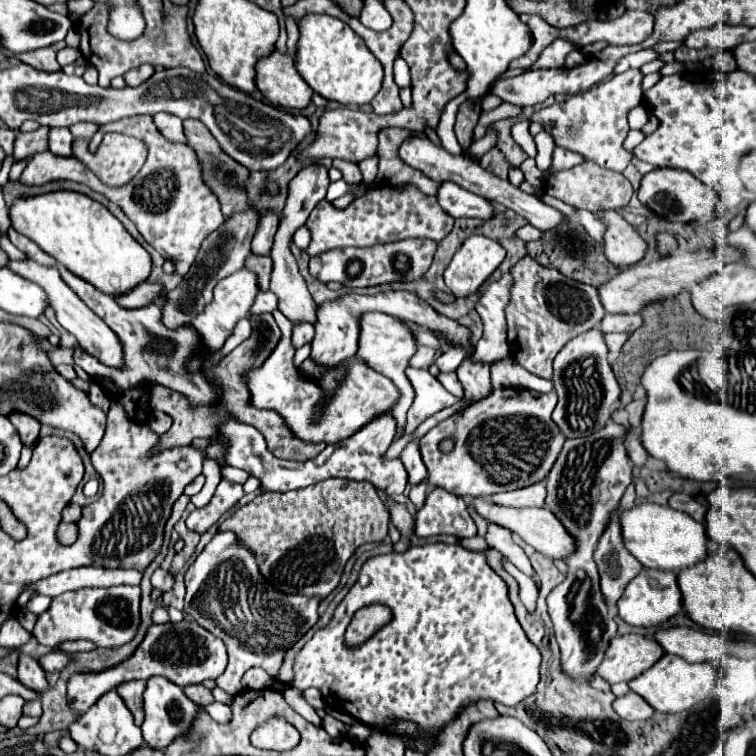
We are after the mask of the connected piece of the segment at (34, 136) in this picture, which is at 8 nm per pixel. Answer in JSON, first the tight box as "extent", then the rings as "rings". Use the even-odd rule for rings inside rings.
{"extent":[15,126,47,160],"rings":[[[39,126],[33,132],[21,132],[17,130],[15,134],[15,160],[21,158],[31,158],[35,152],[41,152],[47,148],[47,126]]]}

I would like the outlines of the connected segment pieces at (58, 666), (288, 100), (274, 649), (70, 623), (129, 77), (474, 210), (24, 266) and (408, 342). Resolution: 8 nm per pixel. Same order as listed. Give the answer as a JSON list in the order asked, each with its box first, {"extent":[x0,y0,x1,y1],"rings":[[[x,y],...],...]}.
[{"extent":[39,652,69,672],"rings":[[[49,652],[39,660],[39,664],[45,672],[61,672],[67,662],[69,662],[69,656],[63,652]]]},{"extent":[257,52,313,110],"rings":[[[273,52],[257,62],[259,92],[275,106],[303,110],[311,104],[313,90],[295,68],[295,60],[287,54]]]},{"extent":[183,532,321,696],"rings":[[[233,532],[215,534],[215,538],[189,566],[185,586],[187,596],[183,612],[199,626],[217,634],[227,646],[229,664],[215,684],[231,696],[239,692],[239,680],[253,666],[261,666],[271,676],[277,676],[285,650],[289,650],[319,618],[317,606],[321,598],[287,596],[265,586],[253,554],[237,544]]]},{"extent":[33,586,139,648],"rings":[[[111,586],[111,588],[79,588],[55,596],[51,606],[39,614],[33,636],[51,648],[63,640],[87,638],[103,648],[121,646],[129,642],[139,628],[139,586]]]},{"extent":[123,64,155,86],"rings":[[[145,64],[145,66],[139,66],[139,68],[129,70],[123,78],[125,78],[125,82],[127,82],[129,86],[139,86],[139,84],[141,84],[141,82],[145,82],[153,72],[155,72],[155,70],[153,70],[153,66]]]},{"extent":[437,182,493,218],"rings":[[[441,182],[439,190],[437,190],[437,200],[441,204],[441,208],[451,214],[453,218],[491,218],[493,216],[493,208],[491,202],[461,188],[455,182]]]},{"extent":[7,258,123,366],"rings":[[[25,258],[25,260],[9,260],[7,266],[9,266],[13,272],[17,272],[17,274],[21,274],[23,278],[27,278],[27,280],[39,284],[39,286],[45,290],[47,300],[49,300],[49,306],[55,310],[57,322],[59,322],[67,332],[71,332],[71,334],[79,340],[79,344],[83,346],[85,352],[89,352],[91,356],[99,358],[101,362],[105,362],[105,364],[109,364],[109,366],[121,366],[121,362],[123,362],[123,360],[121,360],[121,358],[123,358],[123,350],[121,350],[121,342],[117,342],[117,336],[113,334],[113,330],[109,330],[109,326],[107,326],[93,310],[89,310],[89,308],[85,306],[85,302],[63,282],[63,278],[59,276],[59,272],[57,272],[55,268],[41,266],[41,264],[33,262],[33,260],[29,260],[29,258]]]},{"extent":[357,312,417,440],"rings":[[[369,312],[369,314],[361,316],[361,338],[359,338],[357,356],[363,358],[379,374],[389,376],[389,380],[399,390],[399,400],[393,408],[393,414],[397,416],[397,424],[399,424],[395,440],[401,436],[401,430],[405,426],[405,414],[413,402],[413,392],[409,392],[409,380],[405,376],[405,368],[409,366],[409,360],[415,356],[415,352],[417,352],[417,340],[415,340],[413,330],[407,324],[403,324],[401,320],[397,320],[389,314],[381,314],[381,312]]]}]

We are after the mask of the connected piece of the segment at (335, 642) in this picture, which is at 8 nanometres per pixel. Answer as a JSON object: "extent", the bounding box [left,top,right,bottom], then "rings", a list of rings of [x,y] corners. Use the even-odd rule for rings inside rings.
{"extent":[289,542,541,754],"rings":[[[433,542],[433,544],[423,544],[423,546],[409,546],[405,552],[389,552],[389,554],[377,554],[377,556],[367,558],[365,564],[361,566],[357,582],[347,592],[347,596],[341,600],[341,604],[335,608],[335,614],[333,614],[331,622],[327,626],[319,628],[313,634],[313,638],[297,652],[295,664],[293,664],[293,682],[289,686],[295,688],[295,690],[299,690],[299,692],[303,692],[307,688],[319,688],[321,694],[323,694],[323,698],[325,698],[325,704],[331,710],[347,712],[353,718],[357,718],[359,722],[363,722],[367,726],[375,726],[379,730],[385,730],[393,722],[401,722],[401,720],[415,722],[417,730],[419,730],[419,736],[413,738],[411,734],[407,734],[407,736],[403,736],[403,742],[405,742],[405,746],[415,748],[421,754],[427,754],[437,744],[437,738],[439,738],[441,730],[447,724],[451,724],[455,718],[459,718],[461,712],[467,706],[471,706],[473,702],[491,700],[491,702],[499,702],[499,704],[505,704],[505,706],[517,706],[525,698],[533,696],[537,692],[537,684],[541,680],[539,666],[541,666],[541,652],[539,652],[537,646],[533,646],[533,642],[527,638],[523,626],[519,624],[519,620],[515,616],[515,608],[511,606],[511,600],[509,600],[509,588],[507,588],[505,580],[487,564],[487,554],[485,552],[475,552],[475,550],[465,550],[465,548],[457,546],[457,544]],[[371,604],[383,604],[383,606],[387,606],[391,610],[393,618],[391,618],[391,622],[387,626],[379,628],[367,642],[363,642],[361,646],[351,646],[349,648],[345,644],[345,630],[347,630],[351,618],[355,616],[355,612],[361,610],[363,606],[371,606]]]}

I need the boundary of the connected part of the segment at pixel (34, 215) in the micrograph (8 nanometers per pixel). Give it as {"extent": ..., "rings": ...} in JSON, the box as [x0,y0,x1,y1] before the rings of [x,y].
{"extent":[9,190,151,294],"rings":[[[55,190],[39,196],[19,196],[9,208],[11,226],[31,238],[79,278],[93,282],[105,294],[123,294],[147,280],[151,256],[97,200],[73,190]]]}

